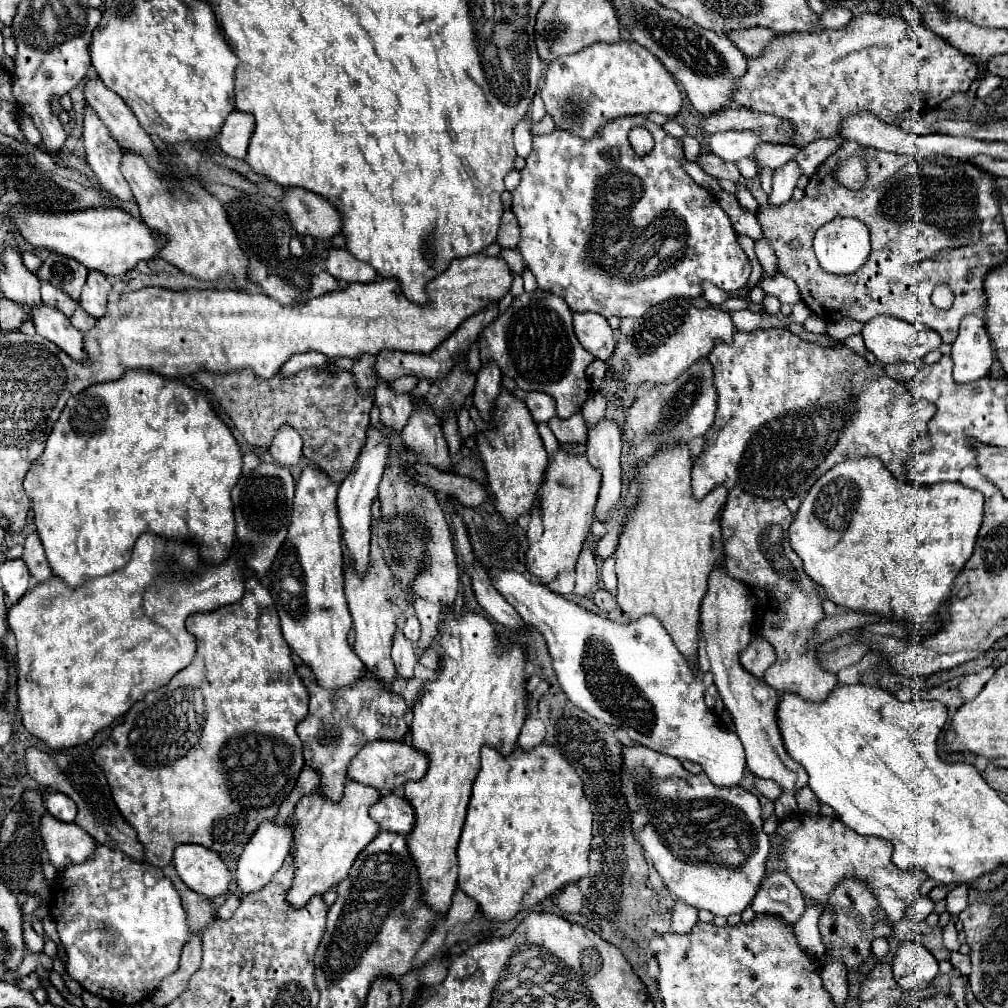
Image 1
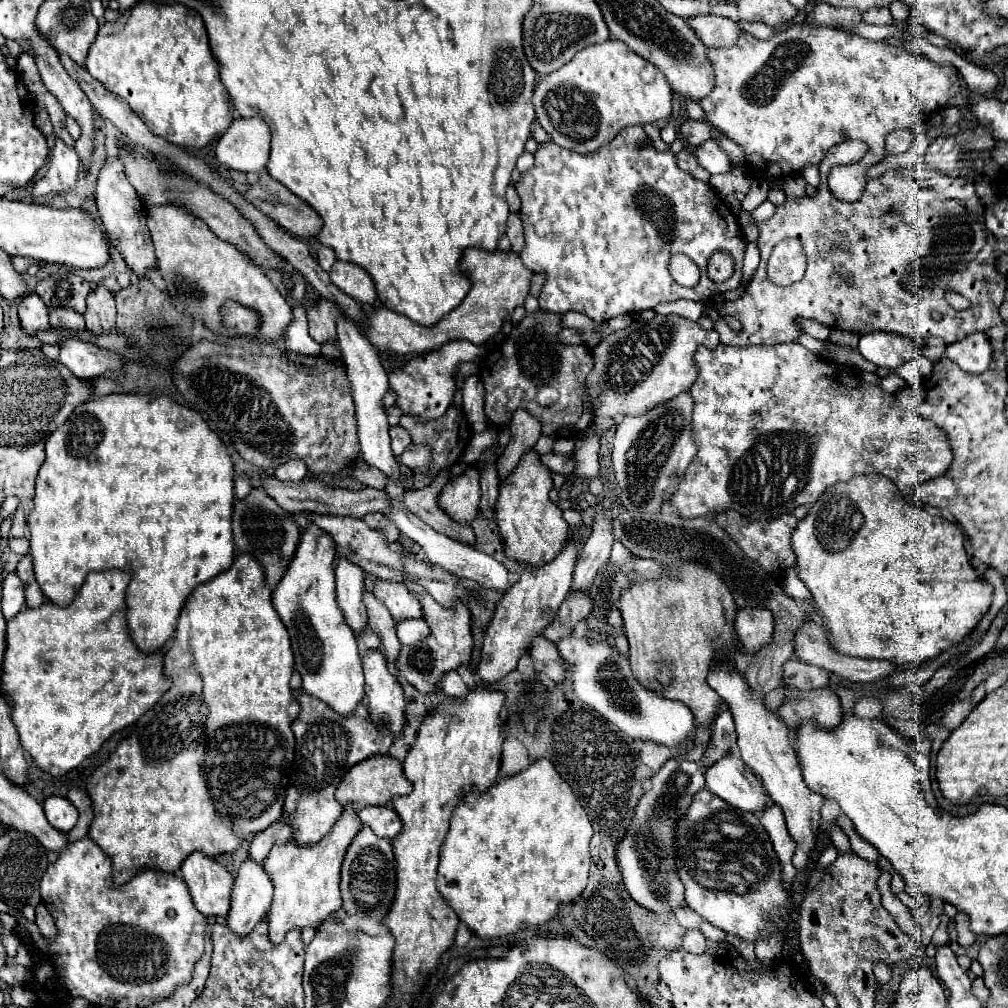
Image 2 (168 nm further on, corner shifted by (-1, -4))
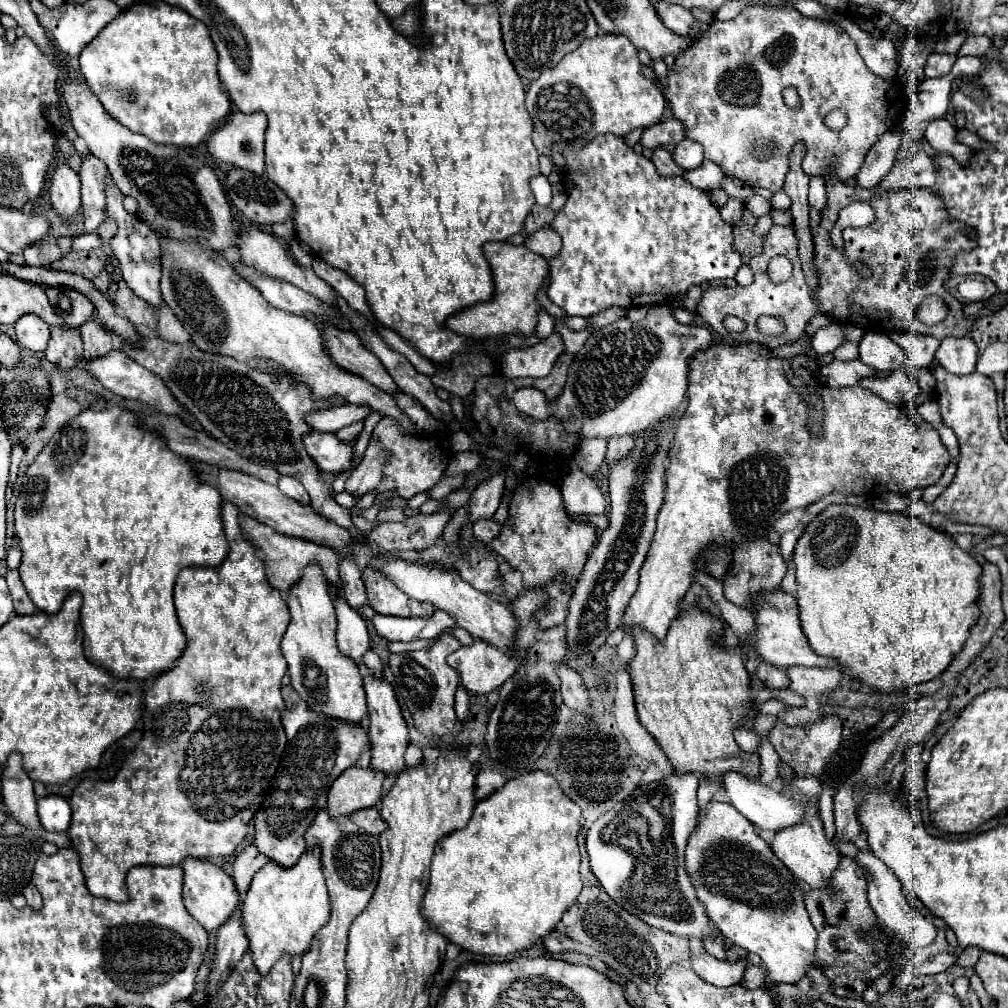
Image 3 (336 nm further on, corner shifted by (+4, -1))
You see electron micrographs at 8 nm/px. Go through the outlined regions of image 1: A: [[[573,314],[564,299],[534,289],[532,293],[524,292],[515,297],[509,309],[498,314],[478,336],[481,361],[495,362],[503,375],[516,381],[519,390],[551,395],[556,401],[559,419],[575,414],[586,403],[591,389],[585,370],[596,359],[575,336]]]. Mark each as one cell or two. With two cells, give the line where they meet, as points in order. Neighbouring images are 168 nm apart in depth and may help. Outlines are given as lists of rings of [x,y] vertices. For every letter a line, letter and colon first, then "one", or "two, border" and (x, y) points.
A: one

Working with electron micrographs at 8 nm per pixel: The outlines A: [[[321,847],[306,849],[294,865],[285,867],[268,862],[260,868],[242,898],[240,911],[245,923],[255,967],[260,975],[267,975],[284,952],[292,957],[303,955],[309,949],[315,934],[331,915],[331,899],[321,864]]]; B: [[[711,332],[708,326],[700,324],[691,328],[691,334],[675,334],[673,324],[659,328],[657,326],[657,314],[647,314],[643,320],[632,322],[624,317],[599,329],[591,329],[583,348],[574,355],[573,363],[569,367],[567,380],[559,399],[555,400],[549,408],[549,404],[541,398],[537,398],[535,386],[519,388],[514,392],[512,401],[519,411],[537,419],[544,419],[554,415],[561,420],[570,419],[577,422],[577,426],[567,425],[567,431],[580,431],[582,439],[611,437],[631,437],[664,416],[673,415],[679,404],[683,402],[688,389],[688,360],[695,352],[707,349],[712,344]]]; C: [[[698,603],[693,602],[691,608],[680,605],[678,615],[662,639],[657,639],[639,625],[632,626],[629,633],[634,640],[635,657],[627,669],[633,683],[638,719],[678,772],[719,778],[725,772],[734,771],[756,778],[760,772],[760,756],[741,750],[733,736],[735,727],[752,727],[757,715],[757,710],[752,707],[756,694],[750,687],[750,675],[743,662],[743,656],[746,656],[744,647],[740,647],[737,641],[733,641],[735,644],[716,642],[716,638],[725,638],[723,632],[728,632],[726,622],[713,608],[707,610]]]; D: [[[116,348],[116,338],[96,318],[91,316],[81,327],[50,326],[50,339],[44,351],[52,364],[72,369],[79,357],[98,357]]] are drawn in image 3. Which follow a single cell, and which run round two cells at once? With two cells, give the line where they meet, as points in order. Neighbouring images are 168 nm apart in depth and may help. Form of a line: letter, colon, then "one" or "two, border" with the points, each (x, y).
A: one
B: one
C: one
D: two, border (79, 327), (82, 342), (84, 356)

